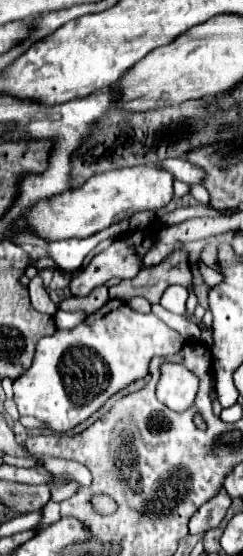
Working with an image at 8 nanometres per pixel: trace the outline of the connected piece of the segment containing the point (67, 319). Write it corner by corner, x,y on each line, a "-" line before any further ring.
58,310
56,316
54,316
56,326
58,326
60,330
64,330
64,328
72,328
74,324
80,324
84,318
86,318
86,316
84,316
82,312
64,312
64,310

